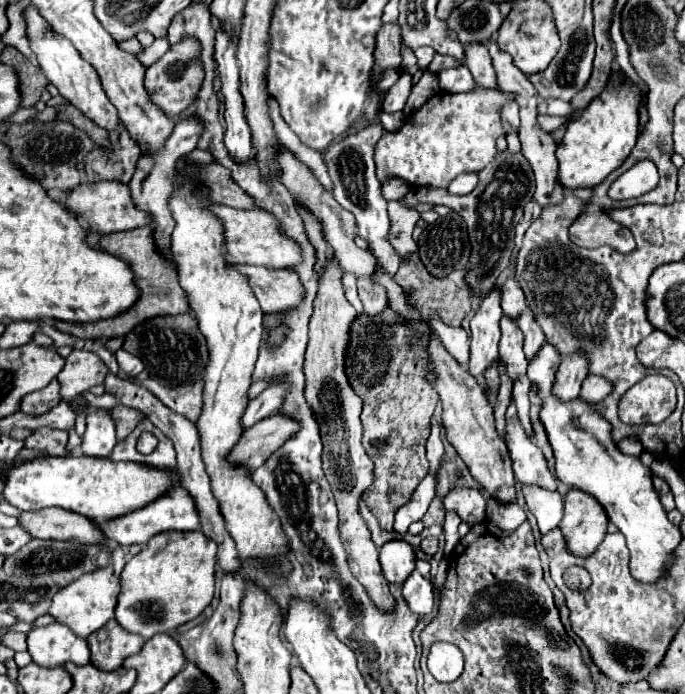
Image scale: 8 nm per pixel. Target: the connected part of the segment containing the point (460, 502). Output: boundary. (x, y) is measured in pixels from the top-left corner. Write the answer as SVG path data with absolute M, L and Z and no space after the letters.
M452 488L444 496L442 504L446 510L456 512L468 526L486 520L486 496L476 488Z

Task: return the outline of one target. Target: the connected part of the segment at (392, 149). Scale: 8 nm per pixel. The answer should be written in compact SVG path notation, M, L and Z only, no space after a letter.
M476 86L462 94L436 94L412 114L398 132L384 132L374 150L376 176L380 182L402 178L412 186L448 188L464 172L480 172L496 156L496 138L504 136L500 110L514 96L498 88Z

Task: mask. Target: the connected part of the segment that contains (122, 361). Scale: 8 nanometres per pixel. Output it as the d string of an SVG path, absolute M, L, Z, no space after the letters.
M118 350L118 352L116 352L116 358L118 358L120 368L122 368L128 376L134 376L134 378L136 378L136 376L144 370L142 360L138 360L138 356L132 356L132 354L126 352L126 350Z

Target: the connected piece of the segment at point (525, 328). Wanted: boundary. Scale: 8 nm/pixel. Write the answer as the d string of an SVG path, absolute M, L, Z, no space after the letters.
M524 312L518 318L518 326L520 326L522 334L524 334L524 352L526 352L526 360L530 362L538 354L538 348L542 348L544 334L538 328L538 324L534 322L534 316L530 312Z

